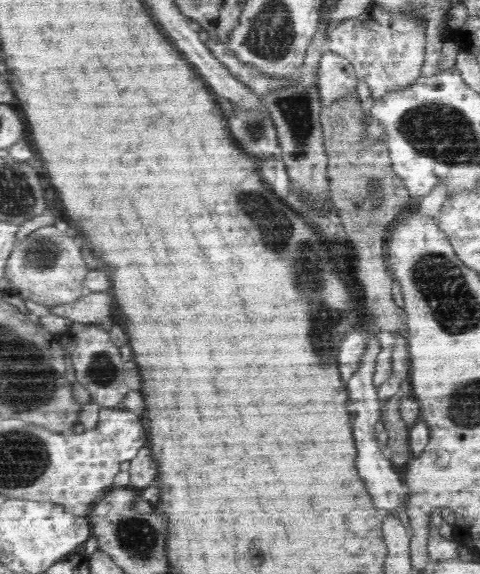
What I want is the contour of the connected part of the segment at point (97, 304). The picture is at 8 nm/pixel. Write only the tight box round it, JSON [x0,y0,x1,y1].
[49,293,114,324]

